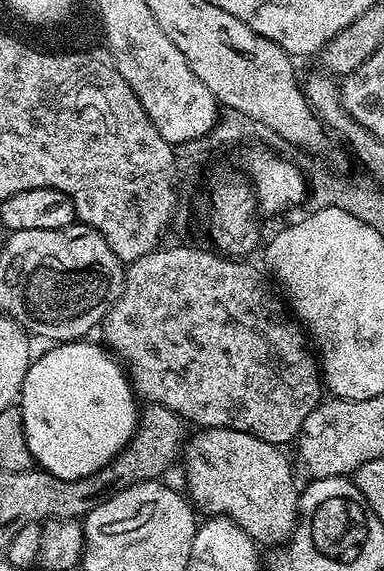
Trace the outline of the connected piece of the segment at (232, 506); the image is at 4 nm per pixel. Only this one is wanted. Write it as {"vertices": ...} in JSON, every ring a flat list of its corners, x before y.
{"vertices":[[207,427,197,429,188,436,183,447,183,463,185,459,185,479,189,482,188,494,198,512,206,511,209,517,228,517,237,522,243,530,258,544,288,544,297,528,297,500,299,483,293,476,293,467,284,455,282,448,275,443,268,443,251,433,243,433,235,429]]}

